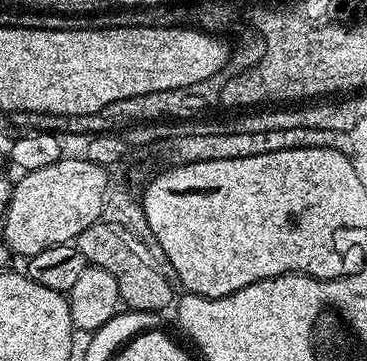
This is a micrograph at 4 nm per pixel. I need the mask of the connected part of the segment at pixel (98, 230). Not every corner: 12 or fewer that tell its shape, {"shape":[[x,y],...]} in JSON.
{"shape":[[102,219],[73,244],[117,279],[136,313],[172,304],[172,278],[145,247]]}

